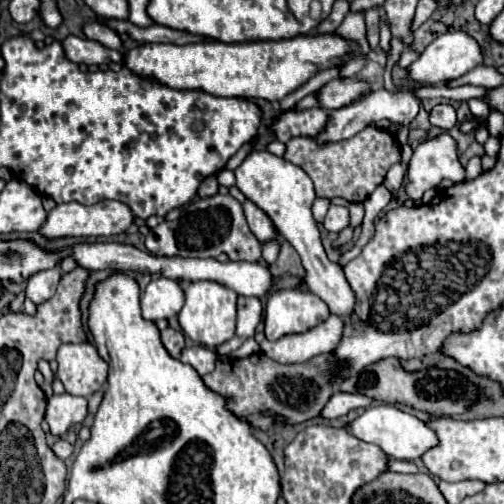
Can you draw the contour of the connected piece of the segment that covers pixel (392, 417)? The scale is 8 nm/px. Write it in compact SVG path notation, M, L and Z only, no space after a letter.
M377 404L367 408L353 422L347 422L345 430L363 442L377 444L387 456L395 460L417 460L425 450L429 450L429 446L437 444L437 436L433 434L433 430L425 426L423 420L419 420L409 412L401 412L389 404Z

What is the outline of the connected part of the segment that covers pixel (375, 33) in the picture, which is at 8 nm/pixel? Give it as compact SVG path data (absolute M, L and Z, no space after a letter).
M371 8L365 12L365 22L367 22L367 40L371 48L377 48L379 44L379 8Z

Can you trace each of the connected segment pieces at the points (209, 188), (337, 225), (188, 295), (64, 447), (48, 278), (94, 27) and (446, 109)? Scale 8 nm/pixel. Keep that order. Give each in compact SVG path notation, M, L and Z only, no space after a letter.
M213 176L213 178L207 178L203 184L201 184L201 188L199 188L199 198L209 198L209 196L215 196L217 194L217 178Z
M329 206L323 226L329 232L341 232L343 228L349 226L349 210L345 206Z
M189 282L185 284L185 306L179 312L179 324L183 332L197 344L215 350L235 334L237 294L217 282Z
M61 438L51 446L51 450L53 450L53 452L55 452L55 456L57 456L57 458L61 458L61 460L65 460L65 458L69 458L69 456L73 454L73 446L71 446L69 442L61 440Z
M55 266L53 270L43 270L43 272L37 272L33 274L29 280L27 280L27 288L25 288L25 296L33 302L33 304L43 304L47 302L53 294L55 294L55 288L59 284L59 278L61 278L61 270Z
M103 22L85 24L83 32L85 32L85 36L89 40L95 40L95 42L103 44L105 48L111 48L111 50L121 50L123 48L123 42L121 42L119 34L113 28L109 28L107 24L103 24Z
M437 104L431 112L429 112L429 122L433 126L439 126L443 130L449 130L451 126L457 124L457 116L455 116L455 108L451 104Z

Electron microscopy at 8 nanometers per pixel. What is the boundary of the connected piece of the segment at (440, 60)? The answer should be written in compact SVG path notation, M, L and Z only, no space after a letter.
M447 32L447 34L441 34L437 40L433 40L421 54L421 58L417 62L413 62L409 66L409 78L413 82L427 82L427 84L445 84L447 80L453 80L453 78L459 78L463 76L465 72L473 70L475 66L483 64L483 52L481 52L481 46L477 44L475 38L471 38L469 34L465 32Z

